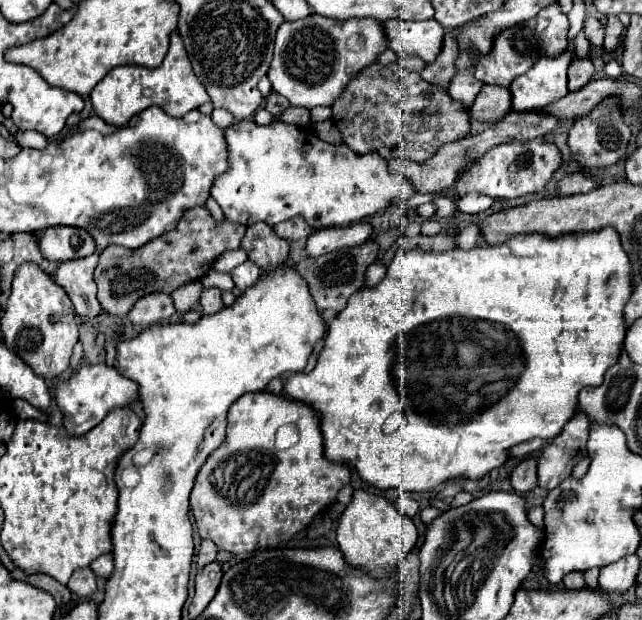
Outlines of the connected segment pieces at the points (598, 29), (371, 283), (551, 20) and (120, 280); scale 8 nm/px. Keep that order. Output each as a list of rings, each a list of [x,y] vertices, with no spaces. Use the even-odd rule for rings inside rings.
[[[590,16],[584,20],[584,34],[586,38],[590,40],[592,46],[602,46],[602,40],[604,40],[604,26],[600,24],[598,18]]]
[[[374,262],[374,266],[370,266],[370,270],[366,270],[366,278],[364,278],[364,286],[362,288],[374,288],[386,274],[386,266]]]
[[[550,4],[540,10],[536,18],[498,32],[492,40],[492,50],[488,54],[472,54],[476,80],[480,80],[482,84],[496,84],[508,88],[518,76],[526,74],[538,58],[556,56],[558,52],[566,50],[568,28],[568,16],[562,12],[560,4]]]
[[[198,206],[188,210],[174,230],[150,240],[138,250],[128,250],[124,246],[104,248],[94,270],[94,282],[98,284],[98,302],[102,310],[106,310],[110,316],[122,318],[128,314],[132,304],[146,294],[172,294],[176,288],[204,278],[220,254],[240,248],[244,232],[244,226],[232,226],[228,220],[216,224],[210,212],[204,206]]]

